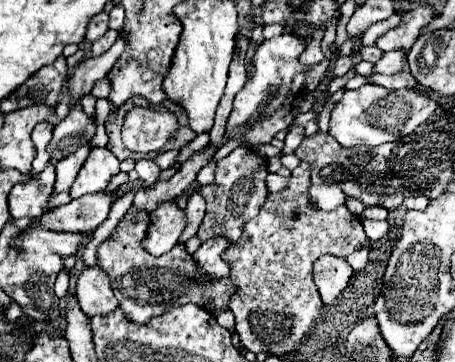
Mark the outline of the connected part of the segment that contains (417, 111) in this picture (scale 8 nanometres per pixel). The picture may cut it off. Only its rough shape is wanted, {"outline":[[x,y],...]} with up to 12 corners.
{"outline":[[415,88],[345,90],[329,116],[343,146],[411,134],[437,110]]}

